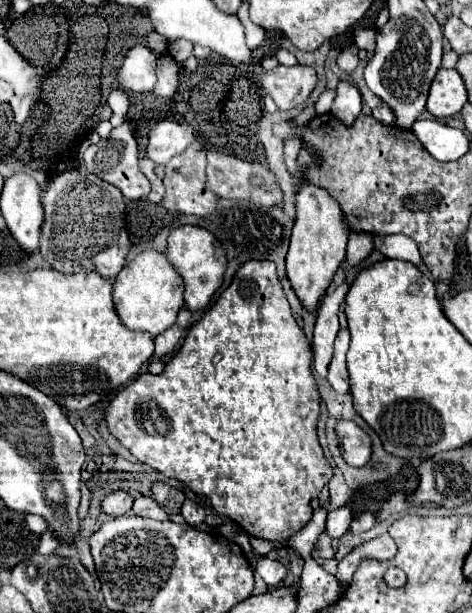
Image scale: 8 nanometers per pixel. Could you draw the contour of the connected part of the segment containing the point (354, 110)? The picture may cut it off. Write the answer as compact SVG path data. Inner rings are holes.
M347 80L339 82L337 98L333 102L331 112L339 120L345 120L347 124L351 124L361 114L361 94L359 94L359 90L351 82L347 82Z

